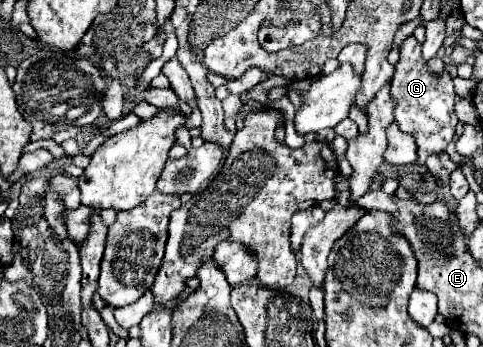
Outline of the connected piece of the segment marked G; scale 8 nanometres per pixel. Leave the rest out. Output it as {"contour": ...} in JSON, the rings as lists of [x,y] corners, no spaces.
{"contour":[[[409,36],[399,48],[401,58],[395,64],[395,74],[391,80],[393,98],[397,100],[395,120],[399,128],[411,134],[419,148],[419,162],[425,162],[429,154],[441,154],[453,140],[457,116],[455,116],[455,88],[447,72],[431,72],[421,56],[421,44]]]}

